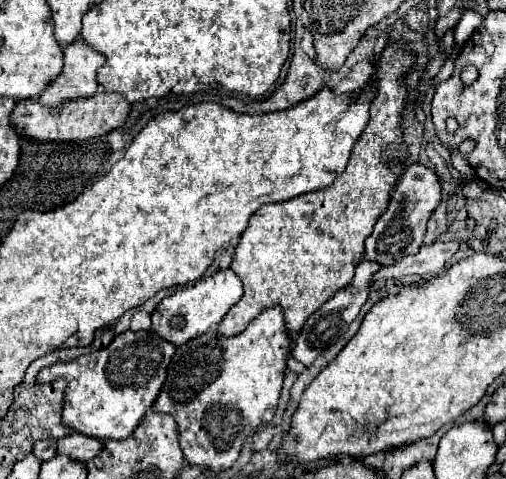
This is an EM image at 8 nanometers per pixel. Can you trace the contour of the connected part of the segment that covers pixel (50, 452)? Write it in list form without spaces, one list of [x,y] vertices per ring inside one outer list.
[[[44,439],[44,441],[36,441],[34,451],[32,451],[38,459],[48,461],[52,457],[56,457],[56,439]]]

